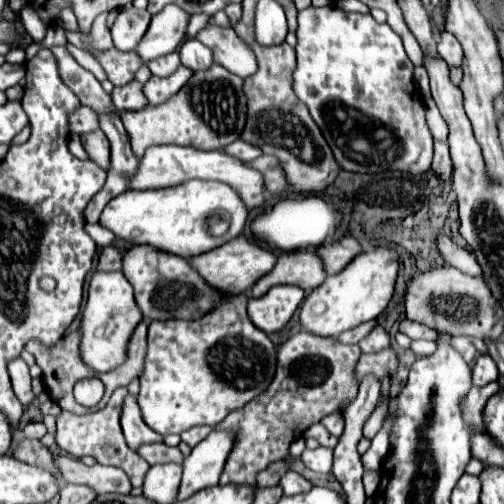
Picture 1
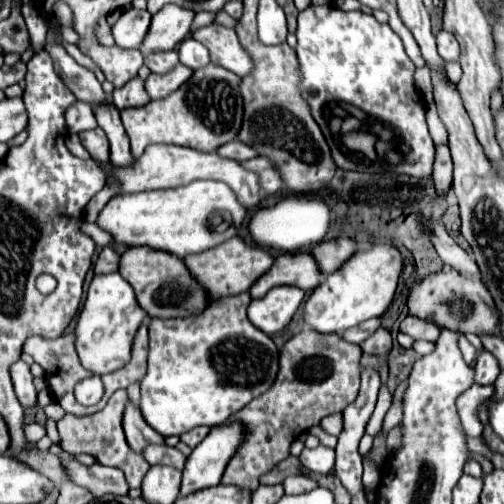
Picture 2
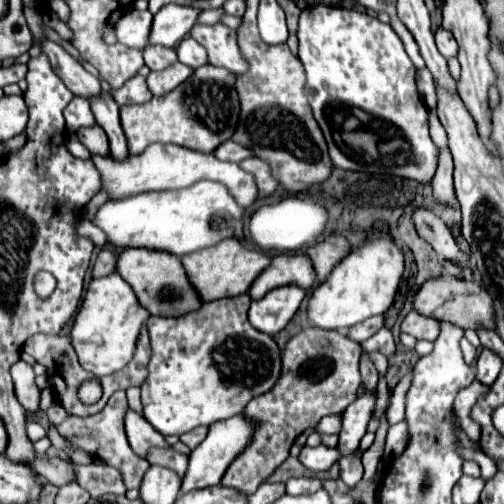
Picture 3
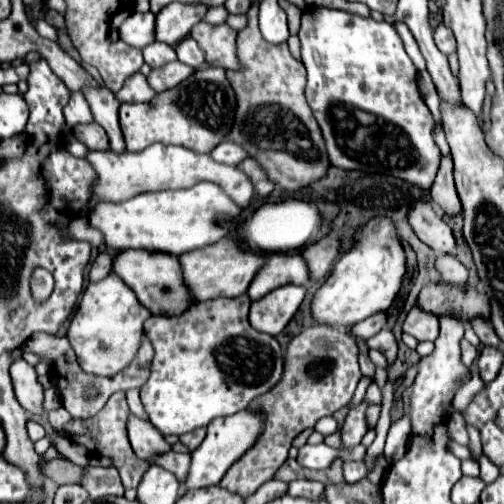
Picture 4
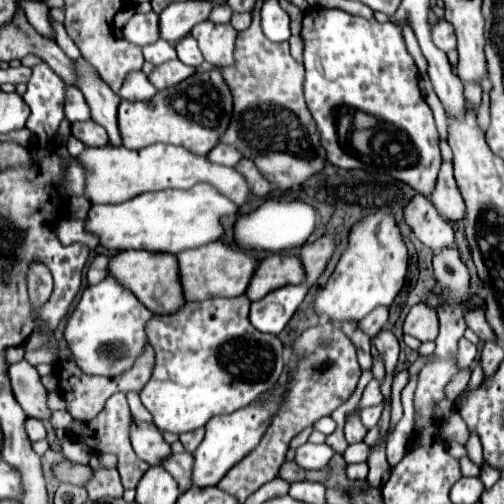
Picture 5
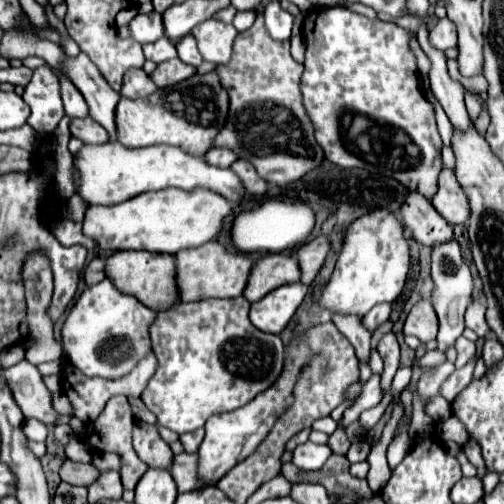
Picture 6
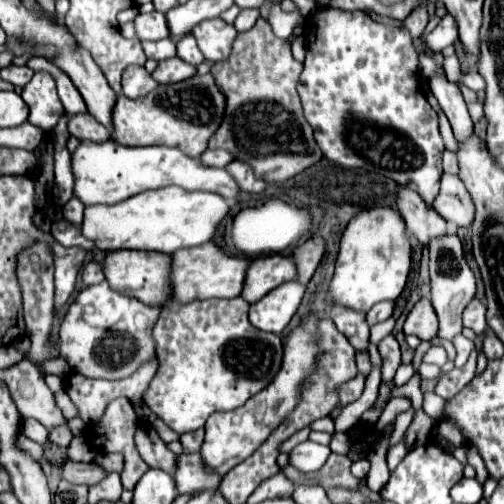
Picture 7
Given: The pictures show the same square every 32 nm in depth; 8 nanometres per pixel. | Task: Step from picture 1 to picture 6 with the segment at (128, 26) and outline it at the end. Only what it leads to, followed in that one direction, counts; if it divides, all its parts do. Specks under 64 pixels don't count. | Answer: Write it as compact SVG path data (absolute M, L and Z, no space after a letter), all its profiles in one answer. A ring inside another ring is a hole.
M150 12L150 14L136 14L130 20L130 38L136 40L138 44L148 44L148 42L156 42L164 36L162 30L162 16L158 12Z

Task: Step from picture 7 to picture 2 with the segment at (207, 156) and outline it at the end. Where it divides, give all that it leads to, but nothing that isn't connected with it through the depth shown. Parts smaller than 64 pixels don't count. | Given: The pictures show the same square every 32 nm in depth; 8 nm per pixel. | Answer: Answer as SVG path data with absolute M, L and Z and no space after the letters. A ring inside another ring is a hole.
M234 140L230 144L224 144L220 150L218 150L220 156L226 156L226 158L232 158L232 160L238 160L238 162L244 162L244 160L252 160L258 156L258 152L254 148L248 148L248 144L242 144L240 140Z

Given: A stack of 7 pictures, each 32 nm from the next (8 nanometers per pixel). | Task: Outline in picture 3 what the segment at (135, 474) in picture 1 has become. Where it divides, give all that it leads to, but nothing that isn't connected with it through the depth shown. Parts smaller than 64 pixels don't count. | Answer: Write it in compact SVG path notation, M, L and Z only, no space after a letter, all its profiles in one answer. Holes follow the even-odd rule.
M114 392L108 400L108 404L104 406L102 412L88 416L88 418L78 418L78 416L68 416L62 424L58 424L58 432L60 436L66 440L68 448L72 450L84 450L96 458L100 458L100 462L114 466L122 472L124 476L124 484L128 488L140 488L142 478L146 474L146 470L150 468L148 460L142 456L136 456L126 440L124 434L124 412L128 410L128 402L126 402L126 392Z

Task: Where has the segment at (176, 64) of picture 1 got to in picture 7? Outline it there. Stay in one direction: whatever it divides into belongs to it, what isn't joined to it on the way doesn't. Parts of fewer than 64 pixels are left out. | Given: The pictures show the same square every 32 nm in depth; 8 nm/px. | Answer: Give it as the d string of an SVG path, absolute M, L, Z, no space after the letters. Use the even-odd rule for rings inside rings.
M164 38L164 40L156 40L156 42L142 42L142 48L144 48L146 58L152 58L156 62L176 56L176 44L172 38Z

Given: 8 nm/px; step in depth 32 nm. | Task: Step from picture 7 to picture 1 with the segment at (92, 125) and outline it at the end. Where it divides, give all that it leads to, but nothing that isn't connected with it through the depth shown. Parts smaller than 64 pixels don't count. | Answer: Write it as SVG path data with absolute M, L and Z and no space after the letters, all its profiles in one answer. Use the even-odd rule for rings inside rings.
M102 130L84 134L82 136L82 146L84 146L84 150L88 152L88 156L94 164L108 170L108 166L110 166L110 144L108 144L108 138L104 136Z

